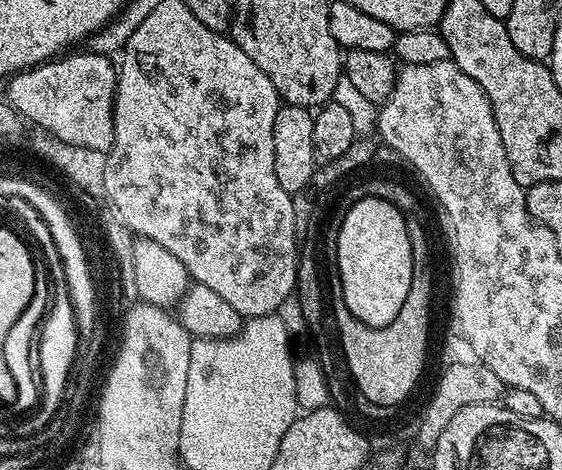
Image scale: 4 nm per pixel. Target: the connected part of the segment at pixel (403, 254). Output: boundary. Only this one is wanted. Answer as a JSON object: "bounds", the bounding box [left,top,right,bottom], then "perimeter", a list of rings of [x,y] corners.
{"bounds":[334,196,412,329],"perimeter":[[[370,196],[358,199],[344,217],[339,218],[334,254],[338,284],[342,287],[344,305],[350,307],[350,315],[372,329],[394,323],[398,311],[402,311],[402,303],[406,303],[406,291],[410,291],[412,282],[412,239],[403,211],[386,199]]]}

